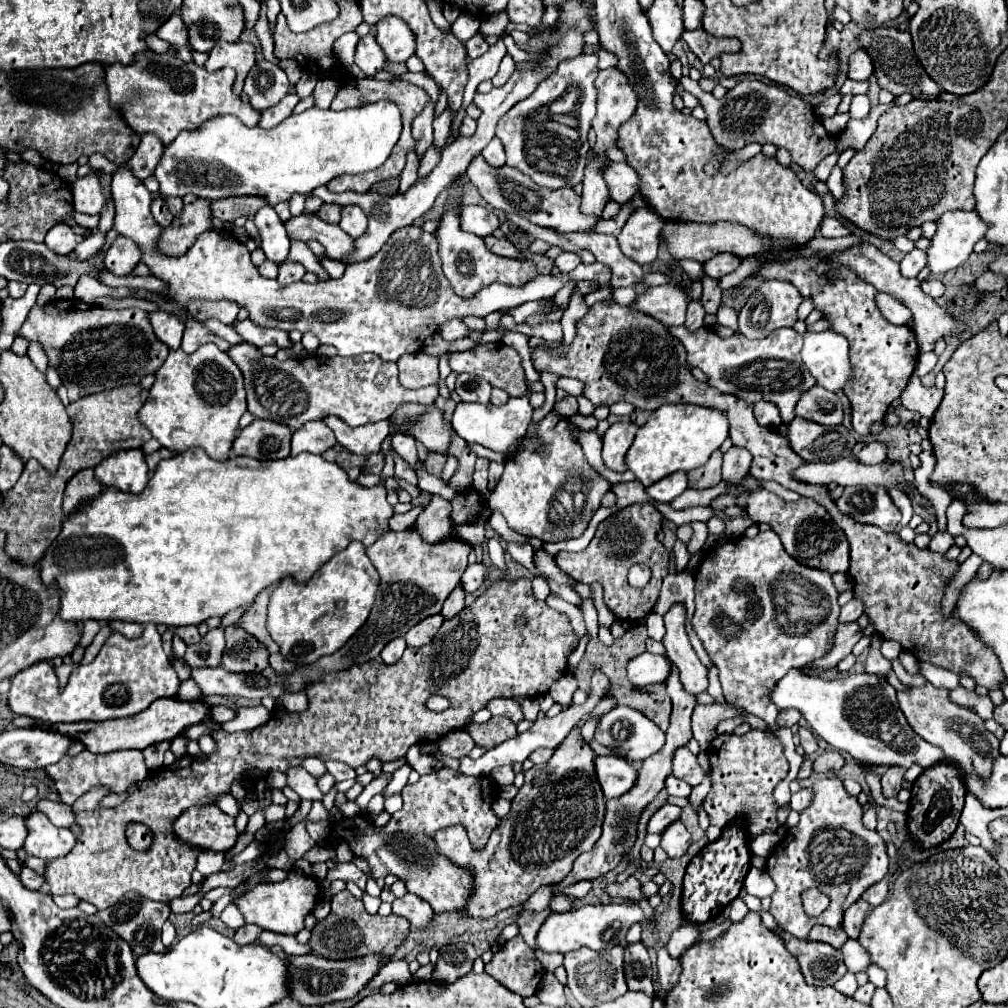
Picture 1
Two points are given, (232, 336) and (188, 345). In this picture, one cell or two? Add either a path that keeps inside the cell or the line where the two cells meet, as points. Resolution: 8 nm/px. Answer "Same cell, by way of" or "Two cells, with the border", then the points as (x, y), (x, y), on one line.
Two cells, with the border (203, 322), (204, 325), (210, 331), (210, 333), (212, 333), (212, 335), (216, 335), (221, 339), (225, 339), (232, 346)

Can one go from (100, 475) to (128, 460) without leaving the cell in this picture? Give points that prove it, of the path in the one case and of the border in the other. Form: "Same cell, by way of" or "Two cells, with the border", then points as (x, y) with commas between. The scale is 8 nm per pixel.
Same cell, by way of (107, 470)

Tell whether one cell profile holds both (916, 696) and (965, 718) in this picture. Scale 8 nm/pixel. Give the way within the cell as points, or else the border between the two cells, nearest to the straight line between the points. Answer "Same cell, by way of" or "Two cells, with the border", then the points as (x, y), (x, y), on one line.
Same cell, by way of (941, 712)

